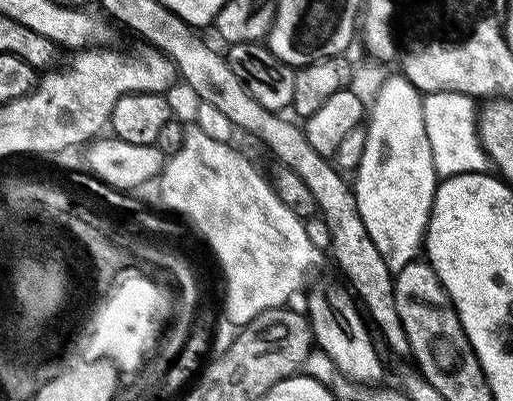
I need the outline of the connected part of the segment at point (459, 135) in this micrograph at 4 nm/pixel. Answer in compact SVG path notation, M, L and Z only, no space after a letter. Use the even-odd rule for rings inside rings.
M433 92L423 97L422 118L425 119L425 131L438 176L455 177L490 170L488 155L479 141L477 116L476 100L461 92Z

